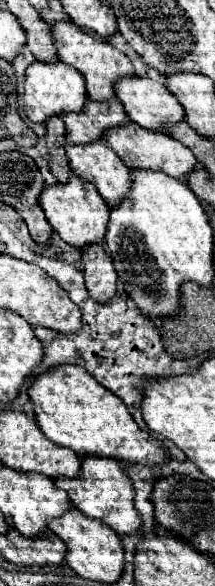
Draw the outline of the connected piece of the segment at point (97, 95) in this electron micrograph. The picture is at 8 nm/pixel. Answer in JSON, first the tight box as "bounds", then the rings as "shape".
{"bounds":[51,22,135,102],"shape":[[[53,22],[51,24],[51,34],[53,34],[53,42],[55,42],[55,48],[57,48],[57,56],[61,62],[73,66],[75,70],[79,70],[85,78],[85,90],[87,90],[87,96],[91,100],[99,100],[99,102],[105,102],[109,98],[115,96],[113,92],[113,82],[123,78],[123,76],[131,76],[135,74],[133,70],[133,64],[129,62],[129,58],[113,48],[107,40],[103,38],[93,38],[91,34],[87,34],[85,30],[81,30],[79,26],[75,24],[69,24],[69,22]]]}

